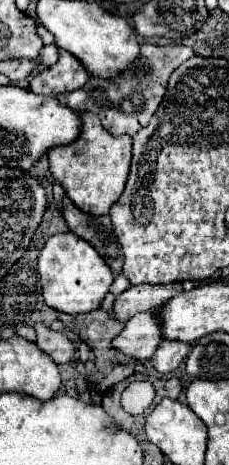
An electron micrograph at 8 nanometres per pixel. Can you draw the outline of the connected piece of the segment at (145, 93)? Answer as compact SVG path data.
M141 44L141 62L147 66L143 74L133 74L133 70L117 74L113 78L89 78L87 84L79 90L59 94L59 102L69 106L71 110L89 110L95 112L101 118L101 124L105 126L107 132L113 136L129 134L133 136L139 128L147 126L155 110L159 108L165 90L167 90L167 80L171 72L181 66L185 60L189 60L195 52L187 46L177 46L177 44L167 44L167 46L157 46L157 44Z

